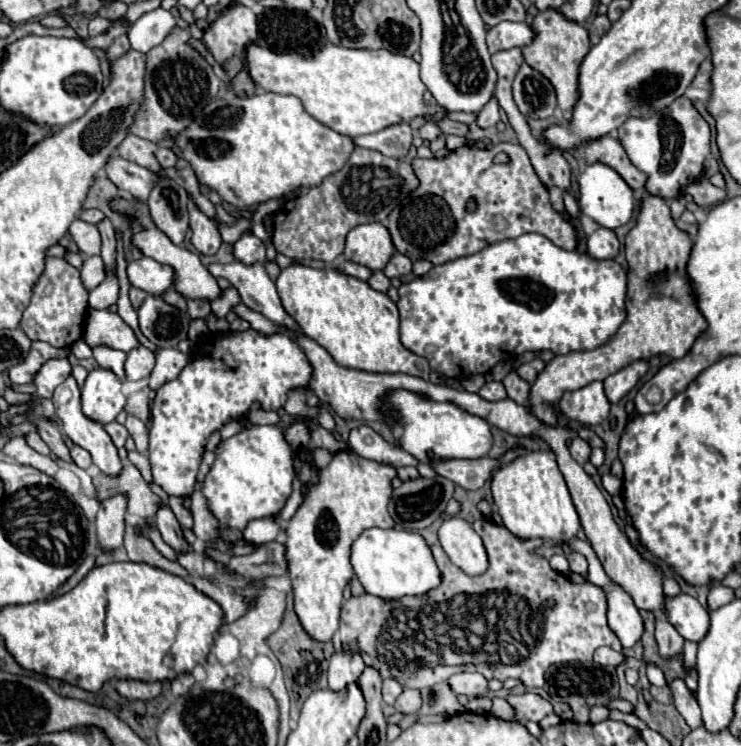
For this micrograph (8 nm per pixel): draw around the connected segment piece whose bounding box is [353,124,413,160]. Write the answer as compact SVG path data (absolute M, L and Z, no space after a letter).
M395 124L389 126L381 132L375 134L367 134L367 136L359 136L353 142L359 144L361 148L369 148L369 150L377 150L383 156L401 160L407 156L409 146L411 146L411 128L409 124Z

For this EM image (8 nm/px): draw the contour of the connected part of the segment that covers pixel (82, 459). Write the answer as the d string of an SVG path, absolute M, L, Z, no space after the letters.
M73 446L73 448L71 448L71 458L73 458L73 462L75 462L79 468L83 468L83 470L87 470L87 468L91 466L91 456L89 456L89 452L83 450L83 448L79 448L79 446Z

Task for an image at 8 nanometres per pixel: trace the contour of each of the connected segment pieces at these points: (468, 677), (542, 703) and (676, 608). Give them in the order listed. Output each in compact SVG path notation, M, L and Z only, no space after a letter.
M457 672L449 678L449 686L455 694L465 694L469 698L487 694L487 678L479 672Z
M509 694L507 702L515 708L515 720L519 724L541 722L547 714L553 712L551 702L539 694Z
M679 594L675 598L665 598L665 614L667 620L675 626L675 630L695 644L707 636L707 624L709 624L709 612L703 608L695 598L689 594Z

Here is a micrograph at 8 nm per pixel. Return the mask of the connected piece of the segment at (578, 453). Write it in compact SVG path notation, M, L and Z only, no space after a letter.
M573 438L571 444L569 444L569 452L571 452L571 456L573 456L579 464L585 464L585 462L589 460L591 446L589 446L585 440L581 440L581 438Z

